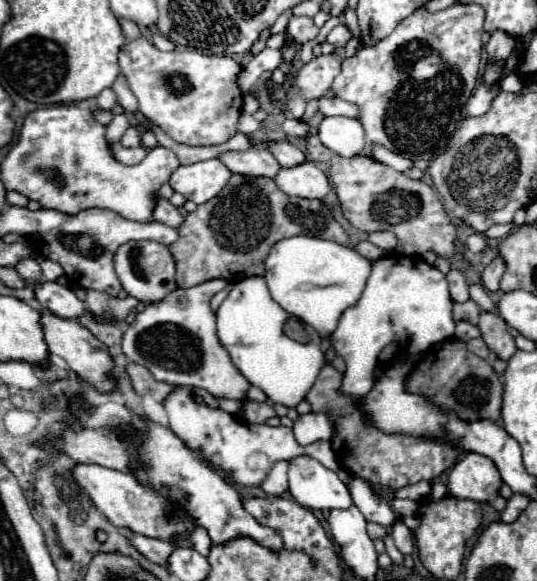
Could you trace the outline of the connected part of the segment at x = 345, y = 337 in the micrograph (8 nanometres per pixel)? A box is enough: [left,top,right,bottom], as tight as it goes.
[330,255,454,397]

